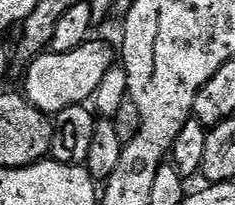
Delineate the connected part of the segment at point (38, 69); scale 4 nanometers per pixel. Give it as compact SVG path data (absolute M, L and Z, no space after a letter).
M88 40L80 48L72 48L72 52L41 54L25 67L24 93L28 101L42 114L53 116L64 112L64 108L69 106L89 103L94 97L96 88L100 88L100 80L104 80L104 76L109 70L115 69L115 47L113 50L106 42L94 41Z

